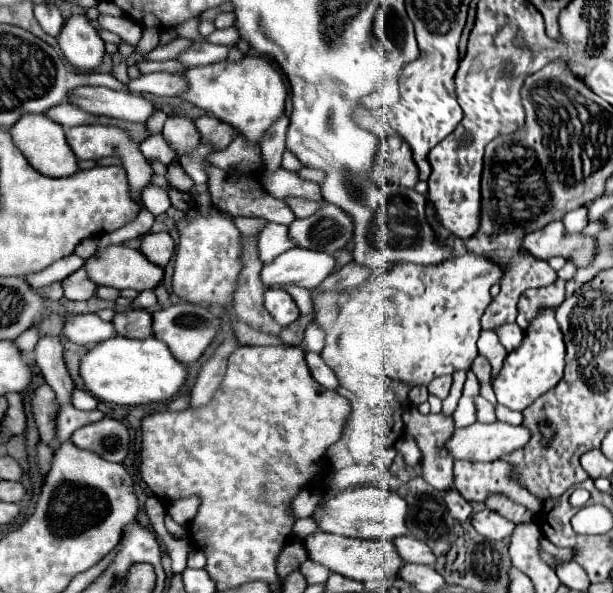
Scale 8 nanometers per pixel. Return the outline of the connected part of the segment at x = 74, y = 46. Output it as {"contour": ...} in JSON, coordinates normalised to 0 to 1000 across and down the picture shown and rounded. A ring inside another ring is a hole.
{"contour":[[[116,27],[93,67],[113,108],[129,121],[152,121],[158,111],[165,111],[165,88],[171,88],[171,74],[158,51],[145,40],[142,27]]]}

